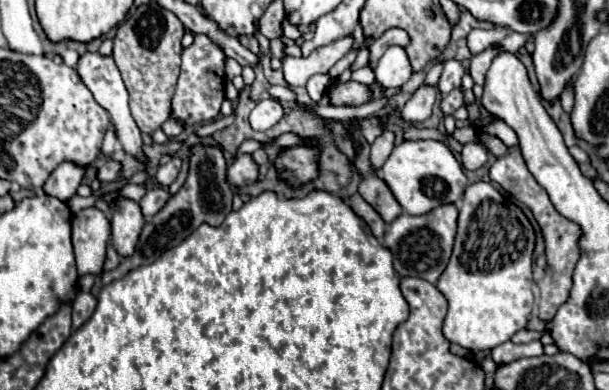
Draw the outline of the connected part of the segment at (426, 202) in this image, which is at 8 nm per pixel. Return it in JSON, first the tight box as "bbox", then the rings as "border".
{"bbox":[381,141,467,215],"border":[[[403,141],[393,149],[389,159],[381,169],[381,179],[389,185],[399,205],[409,215],[425,215],[429,209],[447,203],[459,203],[465,191],[467,177],[461,163],[455,159],[451,149],[443,141]]]}

